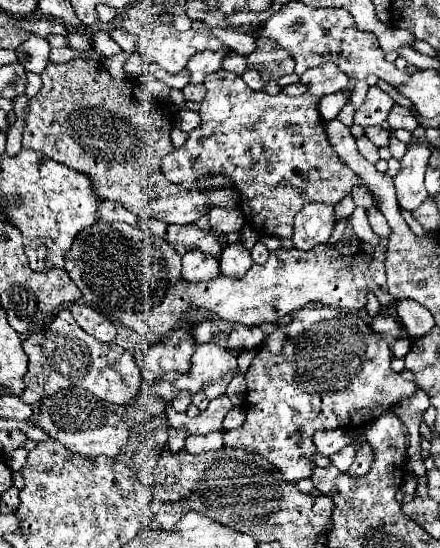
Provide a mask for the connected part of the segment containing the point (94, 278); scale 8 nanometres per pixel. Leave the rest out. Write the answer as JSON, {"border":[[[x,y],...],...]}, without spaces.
{"border":[[[98,221],[94,227],[80,233],[80,243],[74,241],[66,257],[66,271],[70,277],[76,277],[74,283],[86,303],[142,337],[166,339],[170,329],[184,323],[194,313],[208,313],[230,323],[260,325],[274,323],[312,301],[360,311],[366,307],[366,291],[372,291],[382,305],[390,303],[384,273],[386,247],[370,247],[350,229],[336,249],[328,249],[326,245],[318,245],[318,249],[310,251],[278,249],[270,253],[264,265],[250,267],[244,277],[230,279],[220,275],[210,283],[182,281],[178,275],[180,255],[170,245],[156,249],[156,241],[166,239],[146,235],[138,225]]]}

